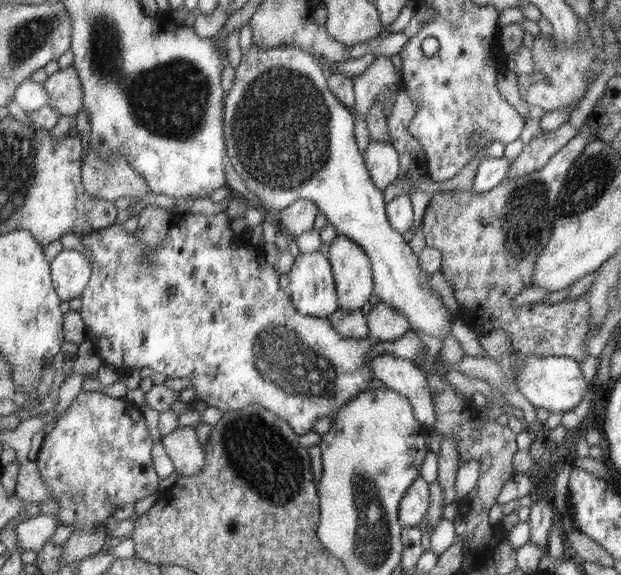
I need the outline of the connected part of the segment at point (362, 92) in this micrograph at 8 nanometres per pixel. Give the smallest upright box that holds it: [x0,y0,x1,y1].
[354,55,402,119]

